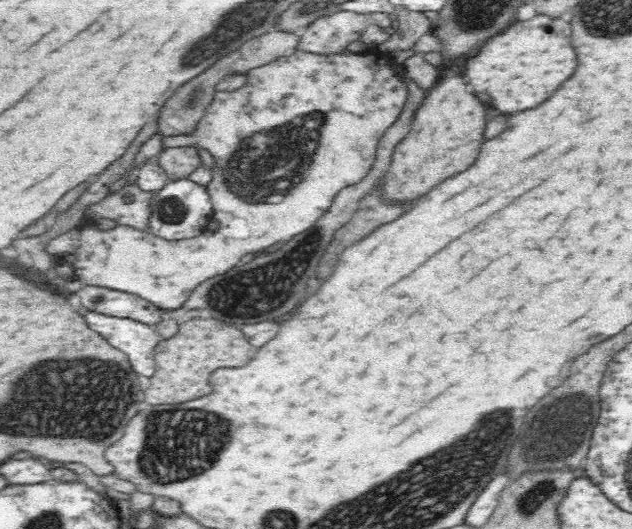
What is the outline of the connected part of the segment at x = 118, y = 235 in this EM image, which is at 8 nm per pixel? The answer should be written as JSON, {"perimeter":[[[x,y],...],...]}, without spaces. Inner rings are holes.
{"perimeter":[[[298,50],[290,56],[278,57],[270,64],[252,68],[248,70],[246,86],[234,92],[216,94],[212,106],[206,108],[204,117],[192,132],[161,138],[164,147],[206,148],[215,159],[213,179],[206,188],[213,206],[212,218],[218,222],[216,232],[166,240],[149,230],[141,231],[115,223],[110,229],[102,229],[98,224],[86,220],[80,226],[52,238],[44,250],[54,258],[72,264],[78,274],[78,282],[86,286],[102,286],[104,289],[134,294],[160,309],[178,309],[197,284],[237,265],[246,252],[260,254],[262,250],[270,250],[274,242],[284,242],[310,230],[340,189],[352,186],[366,176],[374,160],[378,138],[400,114],[406,95],[406,87],[393,72],[389,58],[372,52],[352,54],[348,50],[344,54],[318,56]],[[280,88],[290,90],[286,90],[282,96]]]}

